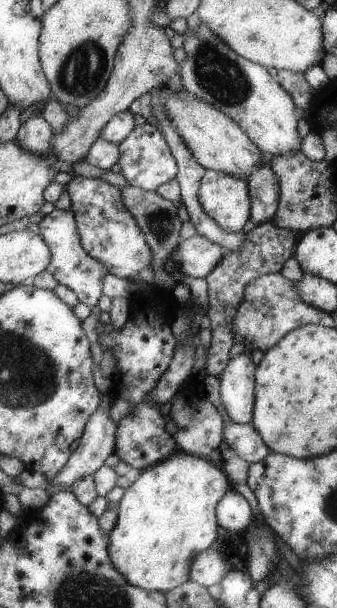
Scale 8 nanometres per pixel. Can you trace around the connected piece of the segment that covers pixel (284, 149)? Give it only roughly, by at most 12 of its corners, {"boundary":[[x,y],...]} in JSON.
{"boundary":[[207,23],[180,75],[264,153],[301,150],[299,108],[275,71]]}

